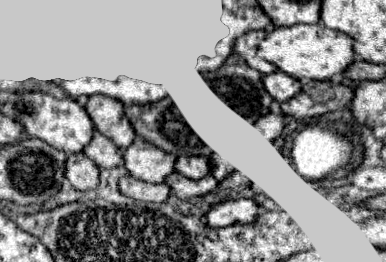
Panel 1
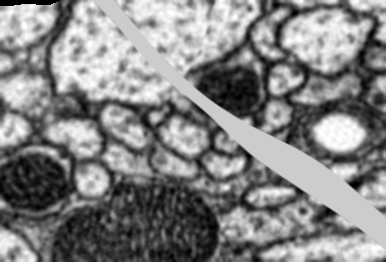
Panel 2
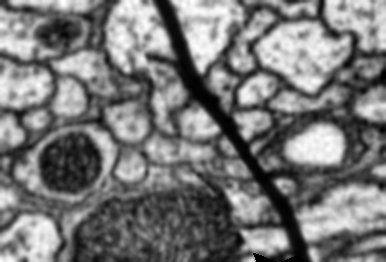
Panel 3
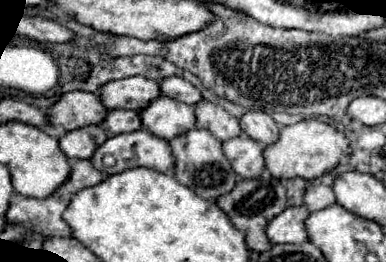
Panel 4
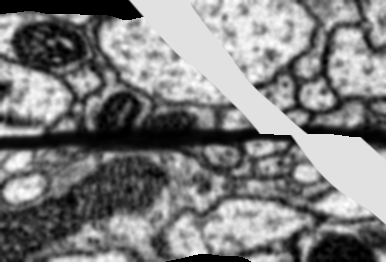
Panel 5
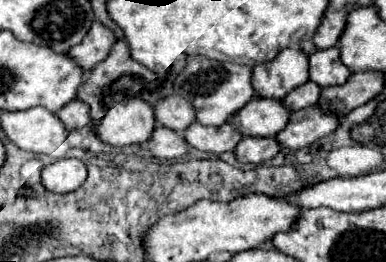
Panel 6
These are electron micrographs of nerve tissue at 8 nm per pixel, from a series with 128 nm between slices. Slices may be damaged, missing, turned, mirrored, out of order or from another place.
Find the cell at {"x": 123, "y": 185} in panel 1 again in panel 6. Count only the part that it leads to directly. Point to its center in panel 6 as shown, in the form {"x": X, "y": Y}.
{"x": 251, "y": 150}

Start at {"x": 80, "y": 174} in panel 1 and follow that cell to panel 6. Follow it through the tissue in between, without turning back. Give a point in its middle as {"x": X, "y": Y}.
{"x": 166, "y": 142}

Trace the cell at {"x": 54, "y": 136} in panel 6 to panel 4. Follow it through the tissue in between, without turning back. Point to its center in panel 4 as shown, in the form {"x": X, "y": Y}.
{"x": 364, "y": 195}

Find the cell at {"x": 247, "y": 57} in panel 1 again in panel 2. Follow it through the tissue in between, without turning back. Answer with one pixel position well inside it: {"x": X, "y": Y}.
{"x": 264, "y": 34}

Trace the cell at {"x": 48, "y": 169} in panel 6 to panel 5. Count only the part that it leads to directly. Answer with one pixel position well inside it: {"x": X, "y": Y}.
{"x": 19, "y": 190}

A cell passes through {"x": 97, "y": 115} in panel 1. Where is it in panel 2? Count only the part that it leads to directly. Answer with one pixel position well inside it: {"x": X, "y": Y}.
{"x": 125, "y": 125}

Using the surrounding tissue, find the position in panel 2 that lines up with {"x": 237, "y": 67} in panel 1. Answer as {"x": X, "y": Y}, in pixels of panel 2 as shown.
{"x": 237, "y": 57}

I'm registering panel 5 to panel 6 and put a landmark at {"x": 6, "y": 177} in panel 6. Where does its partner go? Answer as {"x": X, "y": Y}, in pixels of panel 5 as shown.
{"x": 2, "y": 160}

